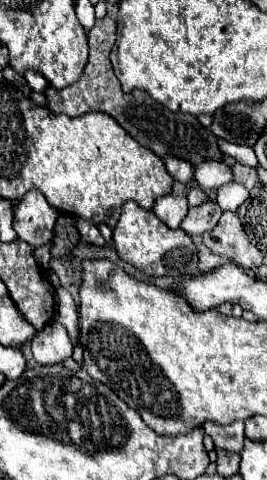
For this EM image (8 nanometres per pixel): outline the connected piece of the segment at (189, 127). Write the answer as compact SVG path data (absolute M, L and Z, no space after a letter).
M110 16L96 20L96 26L88 32L88 44L90 44L90 58L82 72L82 78L66 86L64 90L46 90L48 108L56 114L68 114L68 116L82 116L86 112L106 112L110 114L136 142L150 148L160 158L164 156L176 156L182 160L190 160L190 164L200 164L204 158L220 160L222 152L216 144L216 136L204 128L196 116L170 112L166 106L152 100L152 96L144 90L132 90L128 94L122 92L122 86L118 78L112 72L110 64L110 50L116 42L116 24Z

